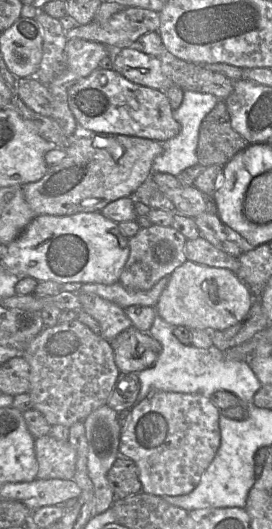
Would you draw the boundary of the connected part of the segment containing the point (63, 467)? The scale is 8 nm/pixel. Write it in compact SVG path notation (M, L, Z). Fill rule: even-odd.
M50 434L34 440L39 479L74 479L76 451L69 441L60 441Z

